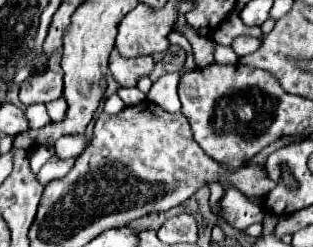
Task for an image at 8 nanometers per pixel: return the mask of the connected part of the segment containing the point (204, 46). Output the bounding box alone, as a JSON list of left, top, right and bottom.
[176,19,214,67]

